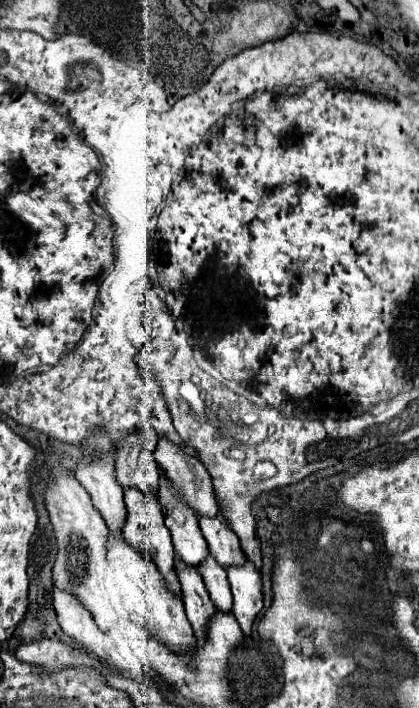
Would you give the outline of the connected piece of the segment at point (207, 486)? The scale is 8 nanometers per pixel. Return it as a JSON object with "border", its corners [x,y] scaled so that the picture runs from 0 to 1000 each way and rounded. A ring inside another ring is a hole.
{"border":[[[382,617],[368,637],[368,648],[396,665],[425,699],[439,699],[444,710],[473,727],[520,727],[506,677],[468,645],[449,643],[430,629],[401,623],[396,617]]]}

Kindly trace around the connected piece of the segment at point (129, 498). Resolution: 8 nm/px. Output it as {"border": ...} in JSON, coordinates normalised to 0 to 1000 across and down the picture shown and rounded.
{"border":[[[320,688],[296,691],[296,710],[301,710],[301,739],[291,744],[296,758],[305,761],[305,767],[315,767],[315,773],[325,773],[339,781],[353,781],[368,795],[382,801],[382,809],[391,812],[391,818],[401,818],[401,829],[411,829],[411,835],[425,835],[430,840],[430,823],[425,815],[415,809],[415,773],[411,773],[411,761],[406,761],[406,750],[391,744],[391,722],[377,710],[377,702],[363,696],[339,696],[325,694]]]}

